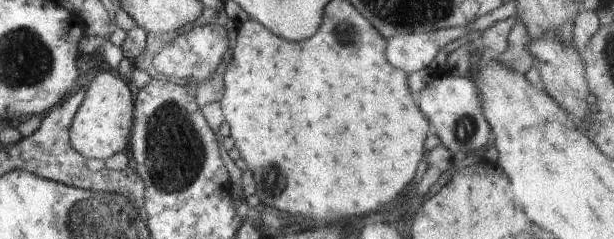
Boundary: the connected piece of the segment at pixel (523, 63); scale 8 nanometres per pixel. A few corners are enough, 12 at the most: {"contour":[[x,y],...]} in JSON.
{"contour":[[516,19],[496,61],[525,75],[533,66],[532,38]]}

